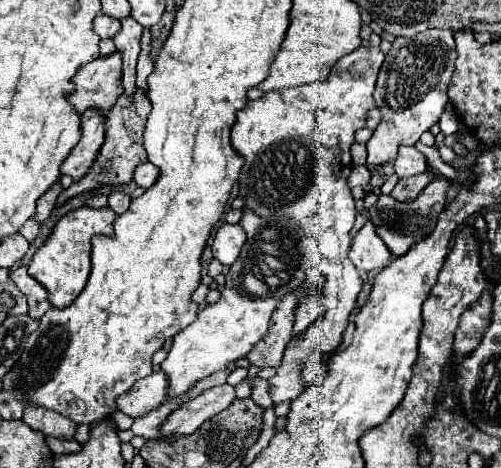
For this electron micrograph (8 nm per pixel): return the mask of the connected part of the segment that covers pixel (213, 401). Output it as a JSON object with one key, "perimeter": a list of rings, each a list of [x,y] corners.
{"perimeter":[[[230,384],[204,390],[202,394],[188,400],[168,416],[168,420],[162,426],[162,438],[176,436],[176,434],[192,434],[202,426],[202,422],[226,410],[234,400],[236,394],[234,394],[234,386]]]}

